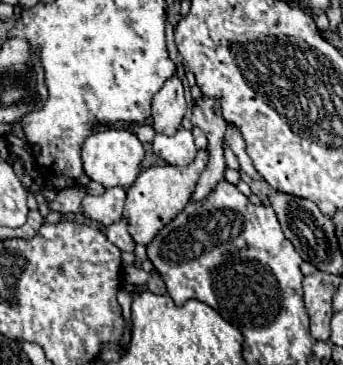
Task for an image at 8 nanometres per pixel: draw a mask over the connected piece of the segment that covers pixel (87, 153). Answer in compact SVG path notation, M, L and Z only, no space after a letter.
M106 129L106 131L98 131L92 133L90 137L86 137L84 145L82 145L82 163L84 163L84 173L104 185L106 189L110 187L130 187L138 173L140 173L140 161L144 159L144 149L142 143L138 141L138 137L126 129Z

